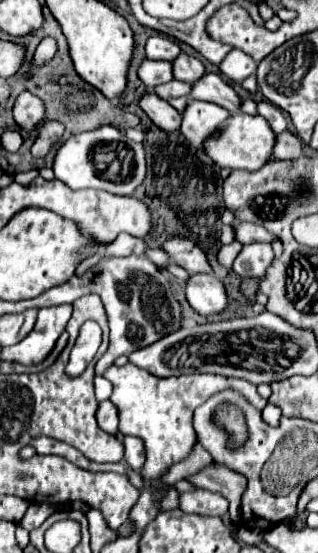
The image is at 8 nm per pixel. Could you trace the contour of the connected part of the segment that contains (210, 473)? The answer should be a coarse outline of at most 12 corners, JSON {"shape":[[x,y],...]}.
{"shape":[[219,464],[189,478],[199,488],[223,494],[229,516],[241,522],[243,478]]}

